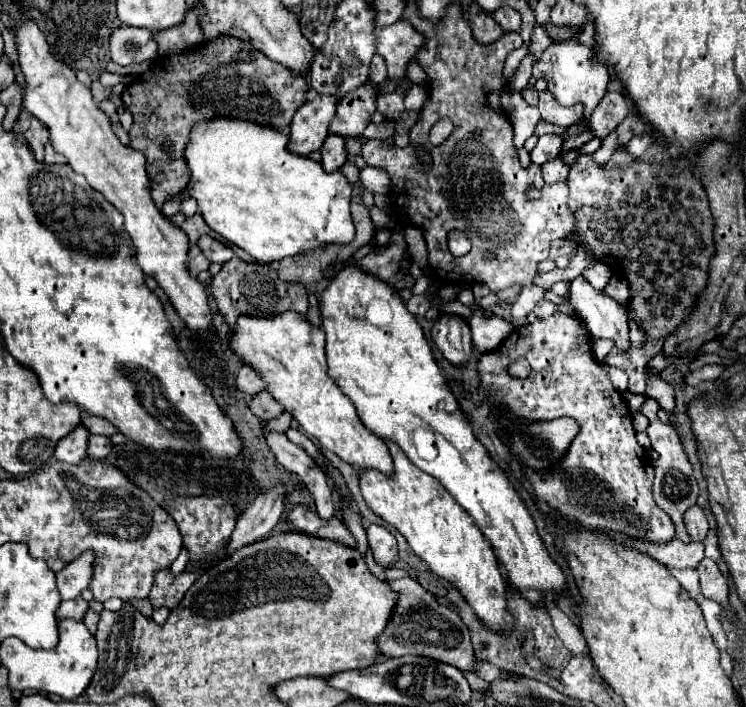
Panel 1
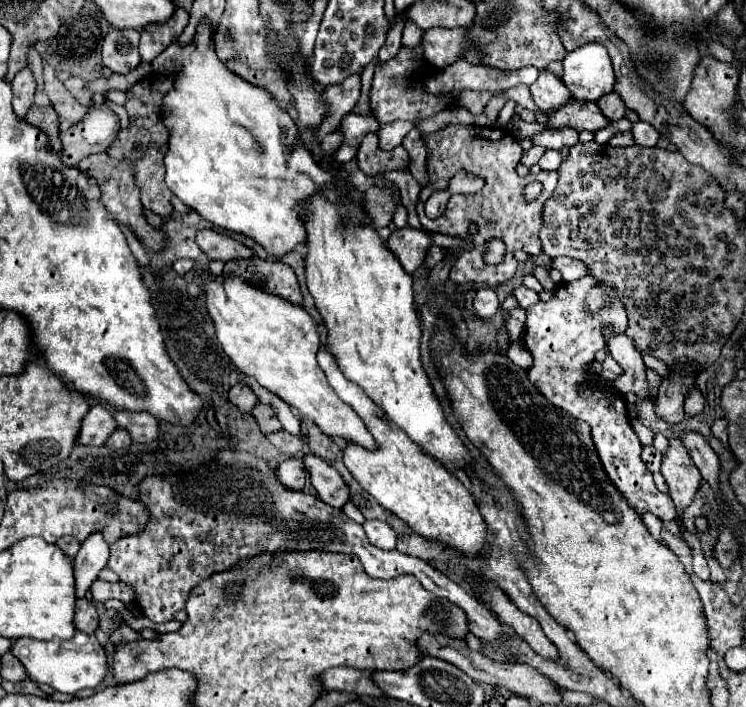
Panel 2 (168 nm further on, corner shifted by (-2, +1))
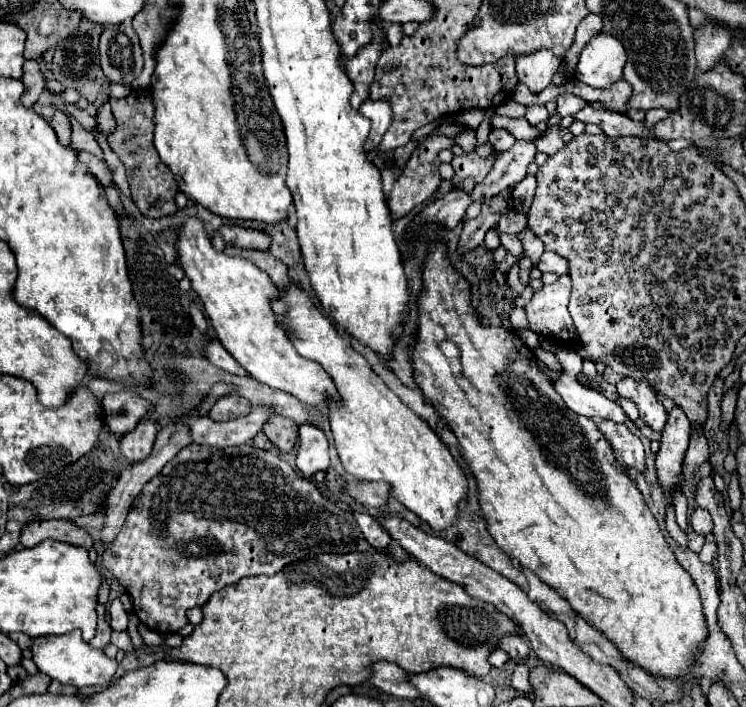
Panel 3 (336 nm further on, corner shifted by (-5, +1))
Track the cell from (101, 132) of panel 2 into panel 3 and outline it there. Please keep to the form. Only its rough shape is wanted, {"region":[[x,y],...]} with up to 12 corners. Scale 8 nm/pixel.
{"region":[[109,103],[97,109],[97,127],[105,135],[115,129]]}

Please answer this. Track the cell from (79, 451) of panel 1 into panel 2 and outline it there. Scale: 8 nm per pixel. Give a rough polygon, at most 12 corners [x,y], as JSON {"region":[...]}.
{"region":[[104,405],[82,419],[76,445],[100,447],[116,421]]}

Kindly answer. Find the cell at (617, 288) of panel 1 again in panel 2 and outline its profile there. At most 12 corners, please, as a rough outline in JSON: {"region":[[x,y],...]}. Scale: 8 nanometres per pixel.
{"region":[[592,277],[526,309],[532,385],[592,429],[598,459],[640,517],[676,519],[654,485],[624,395],[598,385],[602,327],[626,327]]}

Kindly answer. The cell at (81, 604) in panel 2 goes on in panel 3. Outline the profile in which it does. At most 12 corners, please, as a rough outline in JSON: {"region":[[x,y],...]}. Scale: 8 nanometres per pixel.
{"region":[[99,607],[97,635],[91,647],[105,649],[111,639],[111,627],[105,623],[105,607]]}

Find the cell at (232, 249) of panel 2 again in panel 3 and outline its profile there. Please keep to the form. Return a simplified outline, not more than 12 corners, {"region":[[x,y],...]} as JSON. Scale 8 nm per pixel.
{"region":[[223,225],[225,243],[267,251],[271,237],[241,225]]}

